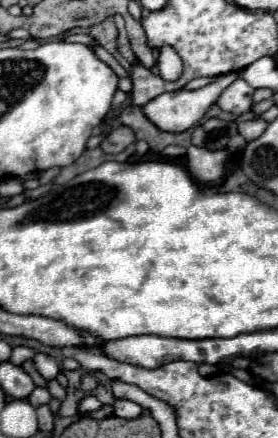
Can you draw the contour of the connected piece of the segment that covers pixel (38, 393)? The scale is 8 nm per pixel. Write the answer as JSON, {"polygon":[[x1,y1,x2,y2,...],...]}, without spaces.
{"polygon":[[35,388,27,400,29,400,29,404,31,404,33,408,39,408,39,406,43,406,43,404,49,404,51,394,49,394,47,388]]}

